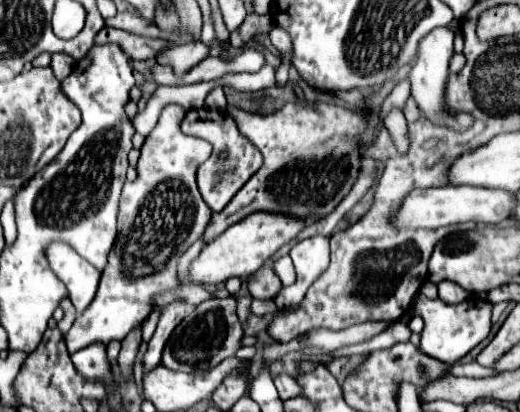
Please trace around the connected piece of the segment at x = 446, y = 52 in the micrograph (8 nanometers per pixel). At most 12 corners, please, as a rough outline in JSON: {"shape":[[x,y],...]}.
{"shape":[[435,27],[419,41],[411,95],[433,123],[465,131],[471,115],[451,117],[443,93],[453,31]]}

